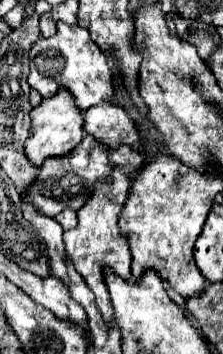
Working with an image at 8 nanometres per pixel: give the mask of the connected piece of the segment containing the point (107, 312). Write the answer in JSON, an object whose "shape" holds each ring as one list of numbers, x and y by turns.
{"shape":[[113,168,111,174,113,174,111,182,97,182,93,186,93,194,83,204,83,208,77,212,79,224,75,228,63,232,65,252,71,258,77,272,85,278,87,286,93,290,95,304,107,322,113,318,113,308,109,302,107,286,101,278,101,270,105,266,109,266,109,268,117,270,117,274,121,274,123,278,131,278,131,250,129,250,127,238,121,234,121,230,117,226,117,216,125,202,125,194,129,190,129,178,119,168]]}

